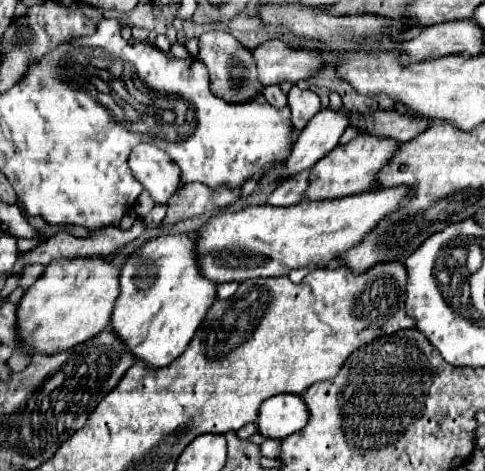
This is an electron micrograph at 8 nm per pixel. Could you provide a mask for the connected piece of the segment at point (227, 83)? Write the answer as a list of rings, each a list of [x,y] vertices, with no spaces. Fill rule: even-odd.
[[[205,32],[199,38],[199,56],[197,56],[209,70],[209,80],[215,96],[221,96],[229,102],[245,102],[253,100],[253,96],[263,92],[261,80],[257,80],[257,70],[253,64],[253,54],[241,46],[231,34],[227,32]]]

